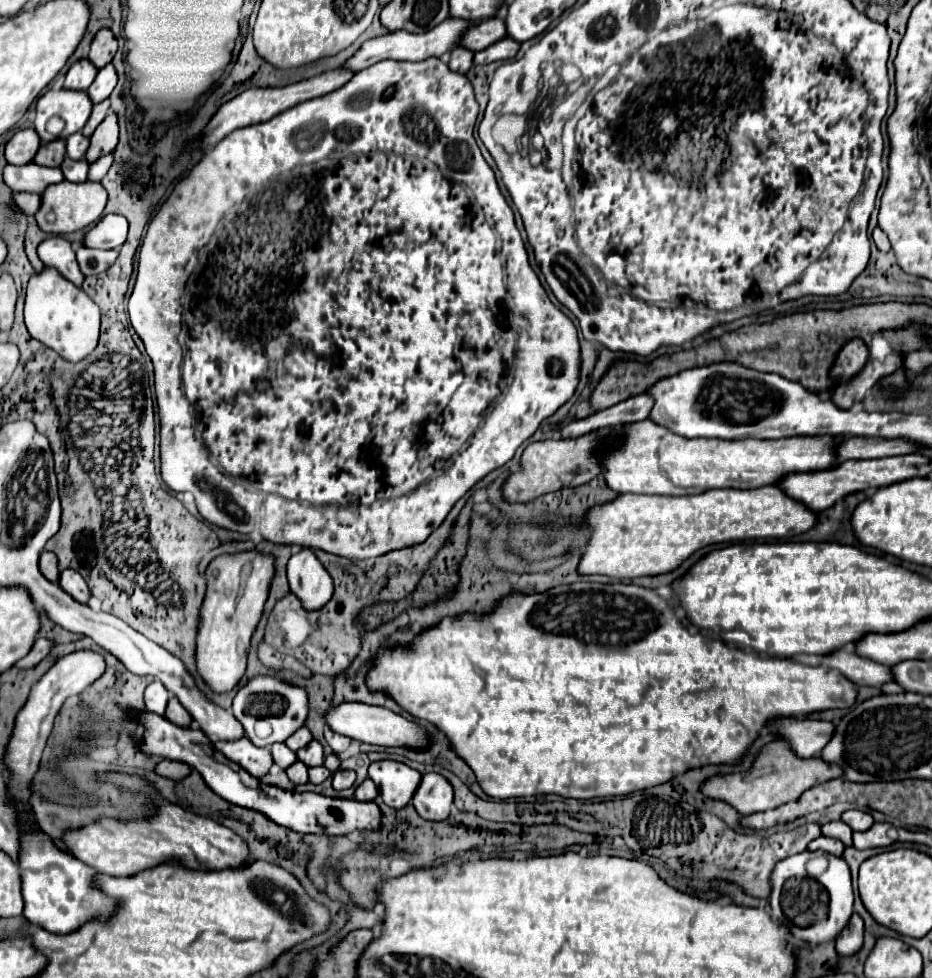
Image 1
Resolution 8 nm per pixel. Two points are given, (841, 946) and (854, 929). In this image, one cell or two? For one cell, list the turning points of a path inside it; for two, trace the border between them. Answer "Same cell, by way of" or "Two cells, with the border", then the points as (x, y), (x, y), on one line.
Same cell, by way of (852, 940)

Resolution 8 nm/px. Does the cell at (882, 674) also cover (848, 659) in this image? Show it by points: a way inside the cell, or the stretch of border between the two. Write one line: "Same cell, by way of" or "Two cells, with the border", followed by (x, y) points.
Same cell, by way of (865, 665)

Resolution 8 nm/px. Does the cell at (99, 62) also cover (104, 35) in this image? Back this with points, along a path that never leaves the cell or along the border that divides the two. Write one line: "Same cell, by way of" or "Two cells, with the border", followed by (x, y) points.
Same cell, by way of (99, 61)

